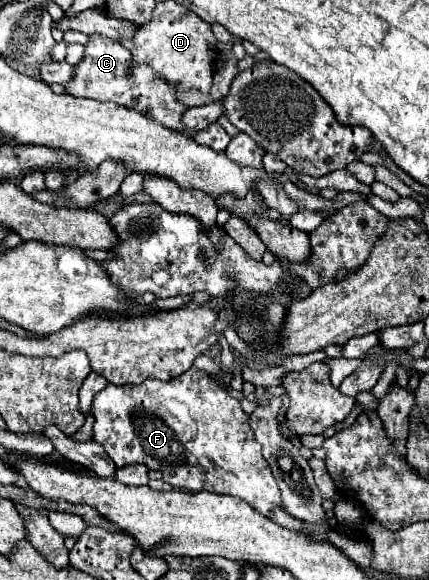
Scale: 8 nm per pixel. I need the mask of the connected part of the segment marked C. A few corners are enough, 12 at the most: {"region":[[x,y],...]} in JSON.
{"region":[[90,35],[64,89],[182,131],[174,85]]}

